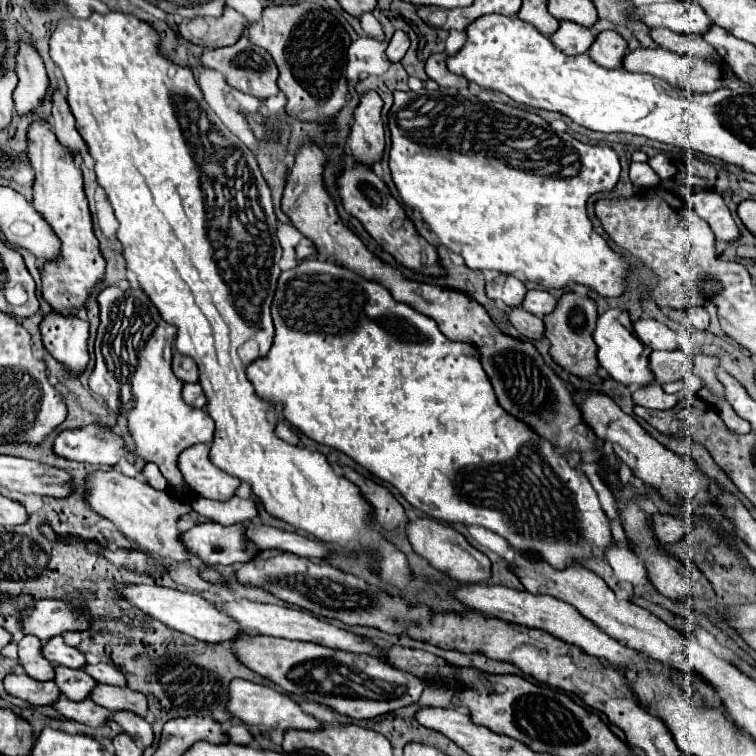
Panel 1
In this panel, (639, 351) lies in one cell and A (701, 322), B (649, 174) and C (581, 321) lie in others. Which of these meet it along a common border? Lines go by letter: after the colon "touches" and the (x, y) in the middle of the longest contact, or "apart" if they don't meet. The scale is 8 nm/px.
A: apart
B: apart
C: touches (595, 343)

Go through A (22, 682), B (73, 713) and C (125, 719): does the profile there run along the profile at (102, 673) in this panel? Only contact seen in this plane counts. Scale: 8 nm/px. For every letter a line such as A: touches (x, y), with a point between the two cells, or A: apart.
A: apart
B: apart
C: apart

